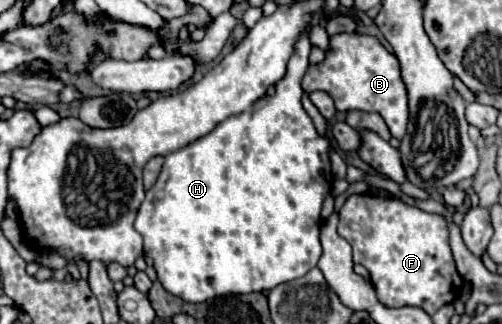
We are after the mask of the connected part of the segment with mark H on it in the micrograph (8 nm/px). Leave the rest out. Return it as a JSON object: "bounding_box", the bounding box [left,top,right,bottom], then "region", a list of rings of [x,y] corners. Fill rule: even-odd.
{"bounding_box":[134,34,332,302],"region":[[[308,34],[296,40],[296,52],[286,76],[276,84],[274,96],[262,96],[244,112],[220,122],[196,142],[170,152],[156,184],[140,204],[134,228],[144,238],[144,254],[154,260],[154,270],[166,292],[186,302],[204,302],[226,294],[272,290],[278,284],[304,276],[322,256],[320,208],[332,188],[332,142],[320,136],[312,118],[302,108],[300,88],[308,68]]]}

